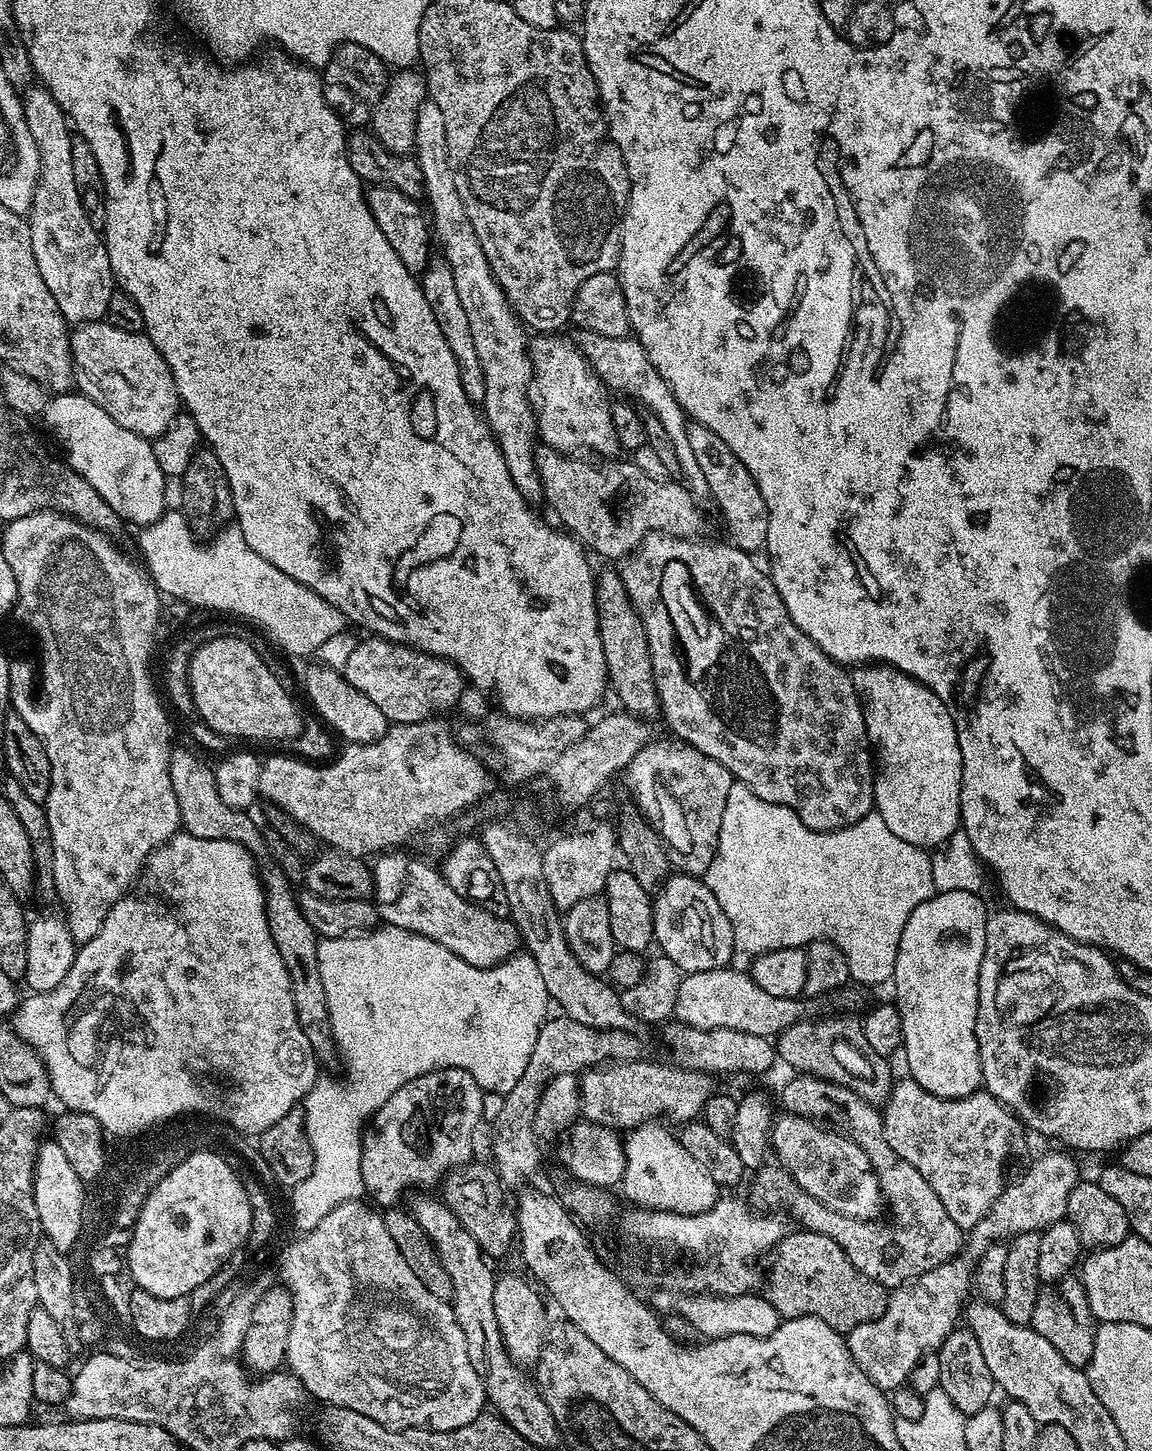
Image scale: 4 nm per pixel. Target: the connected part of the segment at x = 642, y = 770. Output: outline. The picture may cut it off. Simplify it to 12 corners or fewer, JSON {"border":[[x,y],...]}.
{"border":[[675,738],[653,739],[626,769],[636,807],[660,776],[676,813],[658,824],[683,871],[716,857],[734,778]]}

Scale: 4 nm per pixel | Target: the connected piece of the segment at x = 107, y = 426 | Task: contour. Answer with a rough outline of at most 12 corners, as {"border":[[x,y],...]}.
{"border":[[75,391],[42,421],[121,521],[164,515],[152,440]]}

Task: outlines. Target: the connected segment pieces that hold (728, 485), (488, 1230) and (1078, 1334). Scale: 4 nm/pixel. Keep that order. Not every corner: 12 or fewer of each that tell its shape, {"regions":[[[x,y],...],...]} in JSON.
{"regions":[[[708,427],[687,436],[728,530],[749,554],[769,520],[753,476]],[[469,1162],[438,1192],[485,1257],[518,1240],[491,1163]],[[1075,1275],[1041,1287],[1030,1327],[1087,1369],[1097,1325]]]}

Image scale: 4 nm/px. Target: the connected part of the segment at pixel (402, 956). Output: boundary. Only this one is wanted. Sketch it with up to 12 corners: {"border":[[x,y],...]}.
{"border":[[391,926],[319,941],[344,1080],[302,1101],[292,1220],[365,1195],[362,1133],[440,1068],[514,1090],[550,997]]}

